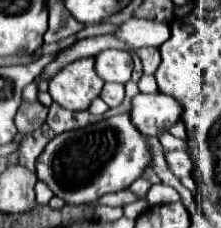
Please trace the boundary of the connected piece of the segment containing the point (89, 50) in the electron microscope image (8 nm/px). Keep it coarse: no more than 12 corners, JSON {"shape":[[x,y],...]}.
{"shape":[[113,35],[77,41],[65,49],[41,77],[53,77],[67,61],[93,57],[109,47],[129,49]]}

